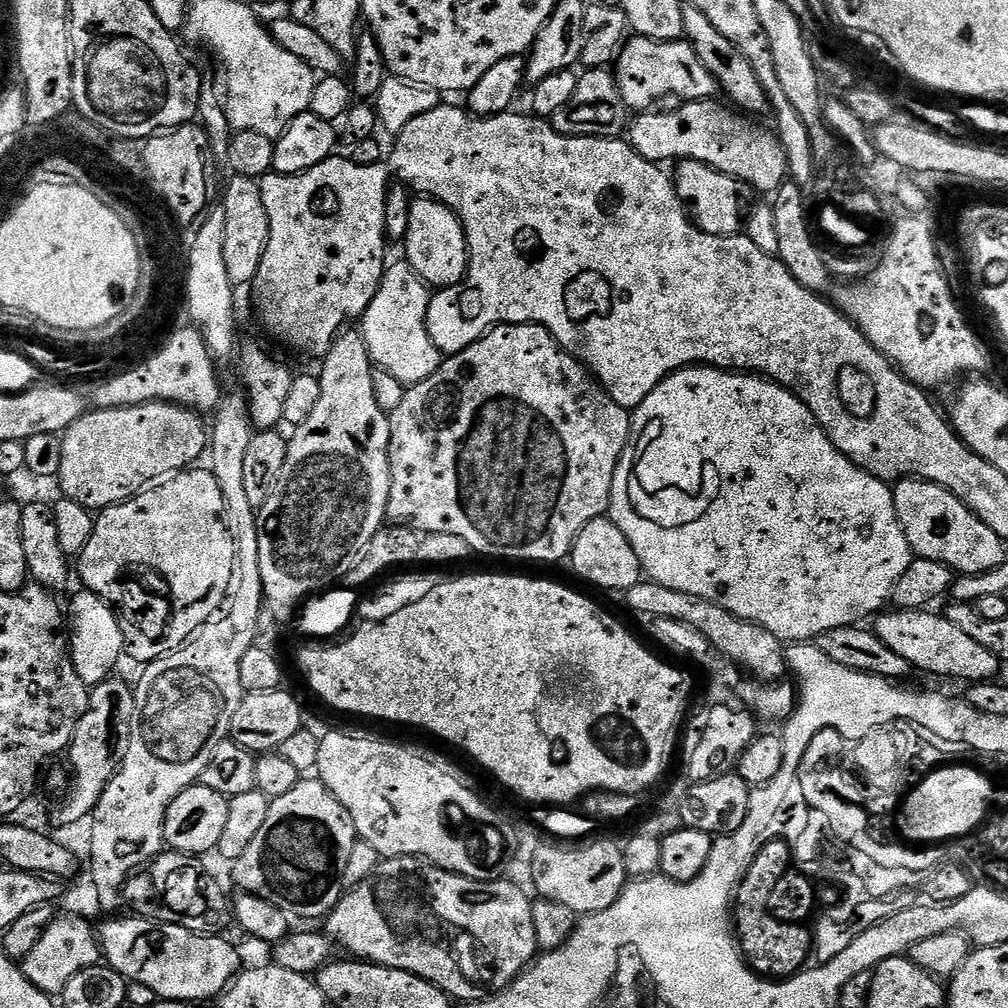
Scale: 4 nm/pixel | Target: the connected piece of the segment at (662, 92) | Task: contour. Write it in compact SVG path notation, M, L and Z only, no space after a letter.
M633 35L624 45L614 65L614 75L622 96L633 113L647 113L663 100L677 96L677 101L712 100L717 95L716 80L706 70L691 44L683 39L651 40Z

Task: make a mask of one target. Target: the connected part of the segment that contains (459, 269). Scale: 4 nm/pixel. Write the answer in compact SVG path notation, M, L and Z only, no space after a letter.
M413 199L410 206L410 226L406 226L406 238L402 248L408 257L406 263L425 284L433 289L455 288L464 283L468 275L468 239L464 227L455 212L438 200Z

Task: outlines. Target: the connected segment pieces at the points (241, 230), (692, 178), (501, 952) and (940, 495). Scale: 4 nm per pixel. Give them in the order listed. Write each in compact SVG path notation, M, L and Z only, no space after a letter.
M233 175L222 192L222 205L226 210L225 260L233 285L251 285L258 274L258 266L266 254L270 238L270 222L266 214L266 202L262 202L259 180Z
M681 159L676 166L676 172L674 171L676 192L680 195L680 201L684 204L692 223L706 234L741 235L746 224L746 217L750 212L750 207L748 208L749 185L701 161Z
M400 858L395 862L388 862L379 870L373 872L370 878L366 878L351 890L345 891L340 901L332 907L326 917L326 935L333 945L345 948L345 953L351 954L357 961L369 964L380 964L383 968L397 968L403 972L414 974L418 978L428 980L434 986L438 986L453 1001L471 1002L474 1000L487 1000L498 992L503 992L508 985L516 981L516 977L529 967L537 959L538 949L534 938L534 914L532 913L532 900L516 884L511 884L508 878L494 880L471 880L465 876L459 876L453 872L447 872L427 862L421 862L416 858Z
M915 478L899 481L892 488L898 522L919 559L942 562L953 573L986 574L1006 559L1006 542L975 516L950 490Z

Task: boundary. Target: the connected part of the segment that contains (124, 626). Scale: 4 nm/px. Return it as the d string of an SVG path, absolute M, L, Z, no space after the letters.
M185 470L157 483L132 499L103 509L96 516L94 534L80 551L80 580L118 613L127 659L147 666L184 647L221 611L234 584L236 538L226 519L222 486L211 471Z

